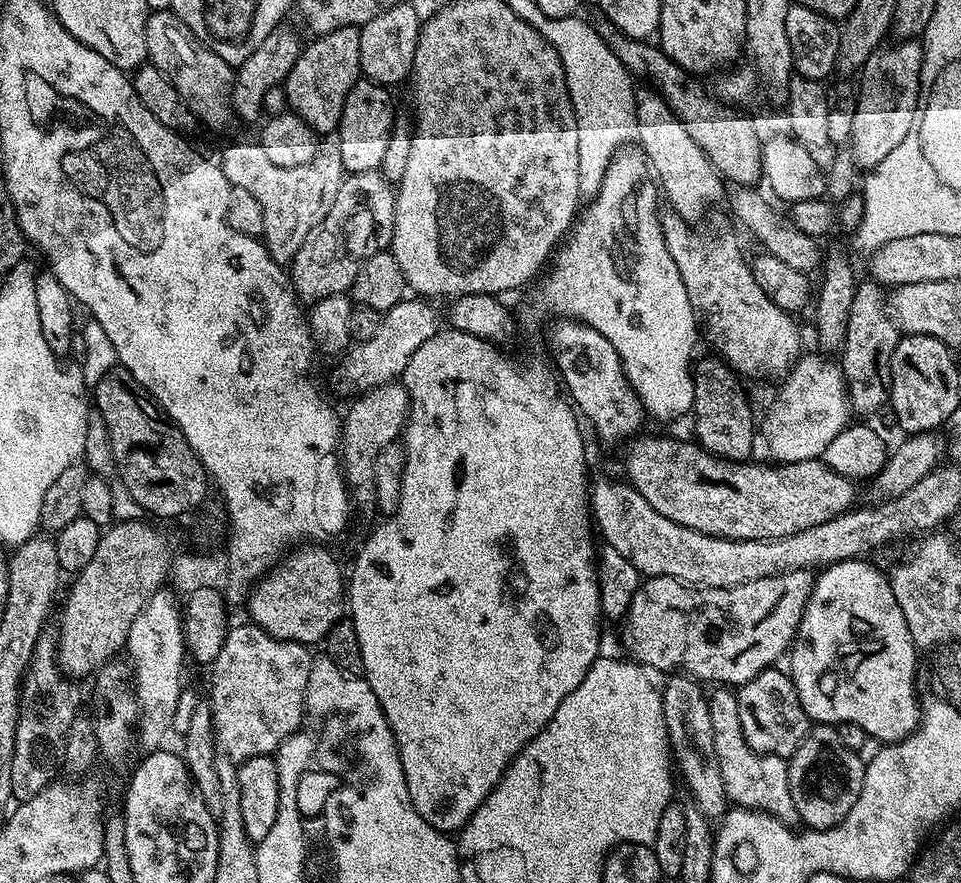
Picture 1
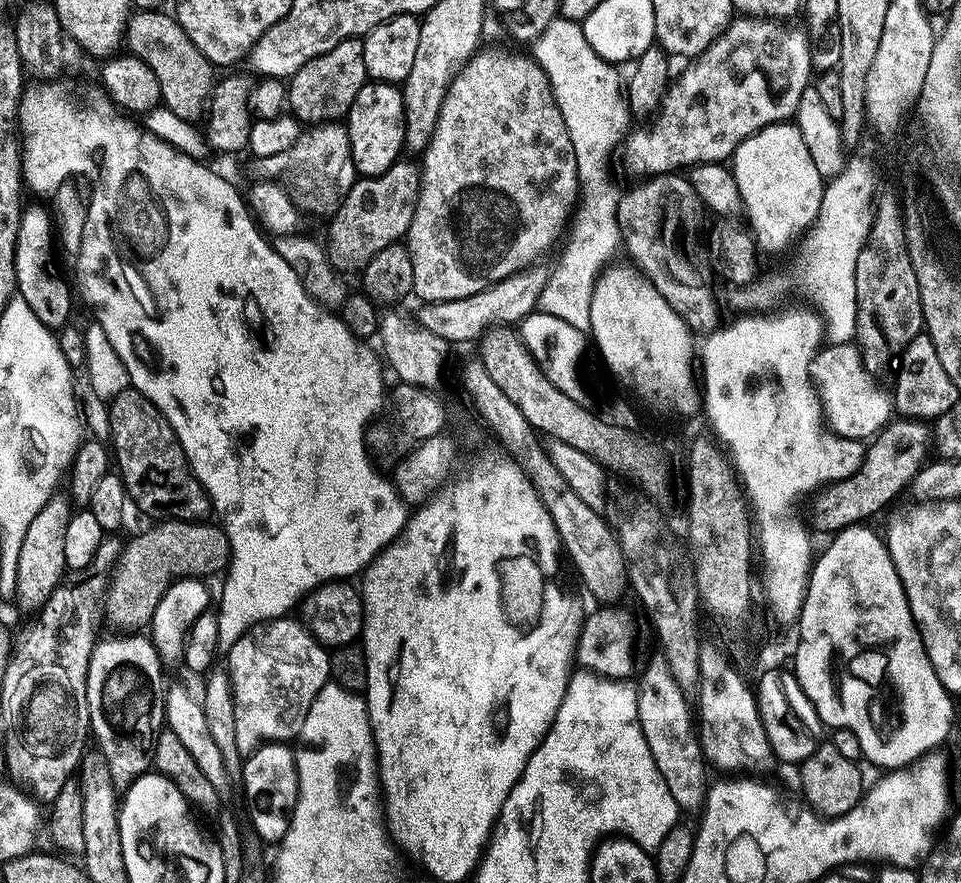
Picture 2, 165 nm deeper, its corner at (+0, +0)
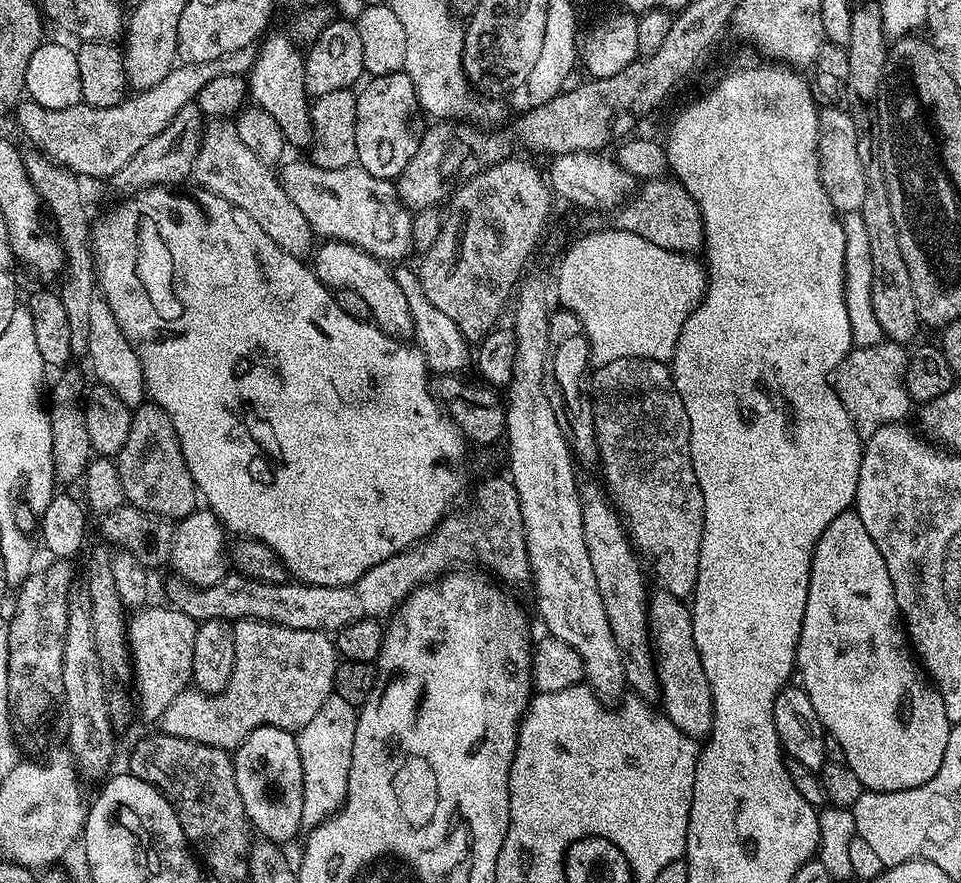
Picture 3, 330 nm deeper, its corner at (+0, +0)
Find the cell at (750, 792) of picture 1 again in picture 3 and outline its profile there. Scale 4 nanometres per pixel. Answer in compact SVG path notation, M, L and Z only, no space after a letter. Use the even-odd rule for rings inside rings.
M656 590L648 602L648 614L650 632L654 637L654 667L660 682L659 699L664 700L663 715L687 736L707 737L712 731L712 691L702 668L698 646L694 644L689 605L669 592Z

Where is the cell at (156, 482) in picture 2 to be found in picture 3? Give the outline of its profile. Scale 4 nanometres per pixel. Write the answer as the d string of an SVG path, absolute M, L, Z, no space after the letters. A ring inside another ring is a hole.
M145 402L133 411L130 434L126 434L126 442L114 459L118 478L122 478L124 499L131 507L169 522L178 522L183 516L197 511L198 489L186 466L174 422L170 422L166 410L157 404Z

